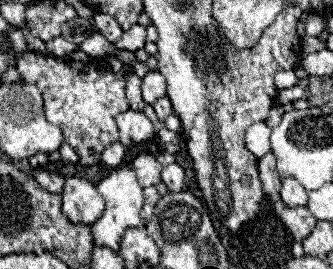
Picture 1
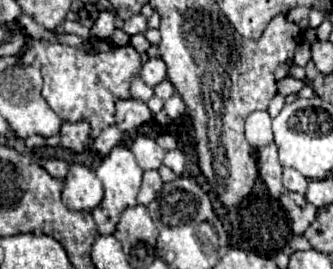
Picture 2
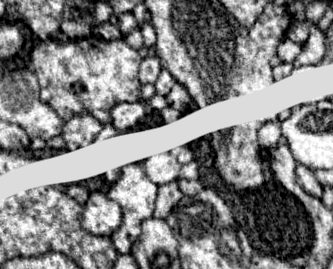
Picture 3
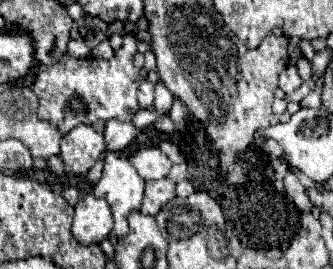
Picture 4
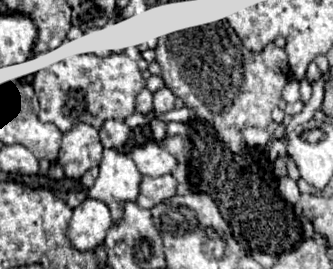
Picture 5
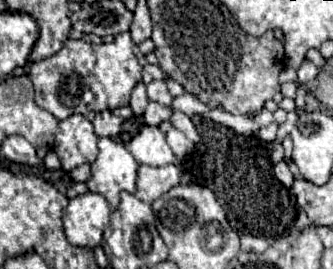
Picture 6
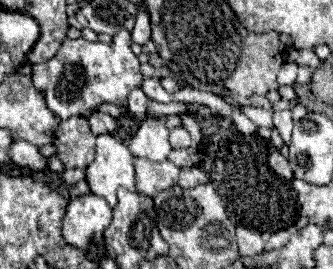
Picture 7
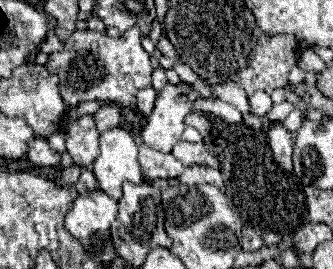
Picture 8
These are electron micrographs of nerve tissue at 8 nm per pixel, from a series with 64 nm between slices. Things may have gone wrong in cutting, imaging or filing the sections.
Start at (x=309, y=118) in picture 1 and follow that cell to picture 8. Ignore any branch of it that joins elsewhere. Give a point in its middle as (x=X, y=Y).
(x=320, y=159)

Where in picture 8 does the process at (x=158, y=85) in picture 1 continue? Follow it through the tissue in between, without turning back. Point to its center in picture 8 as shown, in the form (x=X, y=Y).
(x=146, y=96)

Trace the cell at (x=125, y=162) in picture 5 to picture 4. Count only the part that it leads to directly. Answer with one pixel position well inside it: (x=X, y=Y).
(x=123, y=189)

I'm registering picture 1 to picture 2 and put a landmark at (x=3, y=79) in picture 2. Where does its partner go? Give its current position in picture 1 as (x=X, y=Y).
(x=1, y=96)

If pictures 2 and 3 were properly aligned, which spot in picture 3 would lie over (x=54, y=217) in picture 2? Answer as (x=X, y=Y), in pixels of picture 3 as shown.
(x=72, y=237)

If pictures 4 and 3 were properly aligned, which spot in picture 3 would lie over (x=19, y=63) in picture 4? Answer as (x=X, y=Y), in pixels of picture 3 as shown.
(x=16, y=42)

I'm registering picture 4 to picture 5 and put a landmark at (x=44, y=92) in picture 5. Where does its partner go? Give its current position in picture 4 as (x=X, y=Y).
(x=43, y=92)

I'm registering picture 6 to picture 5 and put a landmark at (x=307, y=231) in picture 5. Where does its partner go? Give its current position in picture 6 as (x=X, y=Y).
(x=301, y=216)

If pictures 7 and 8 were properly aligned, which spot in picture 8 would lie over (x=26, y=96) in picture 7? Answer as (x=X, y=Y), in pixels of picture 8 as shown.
(x=37, y=89)

